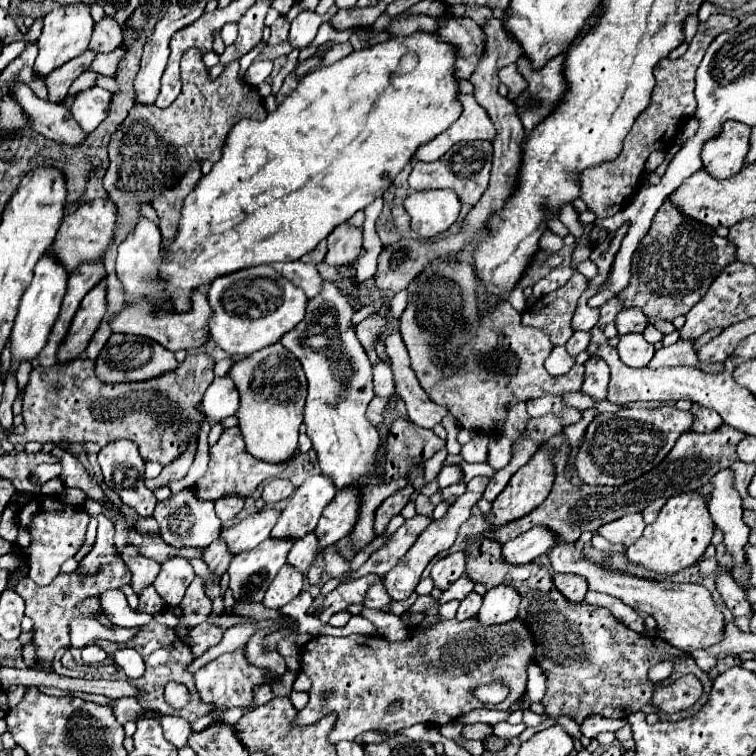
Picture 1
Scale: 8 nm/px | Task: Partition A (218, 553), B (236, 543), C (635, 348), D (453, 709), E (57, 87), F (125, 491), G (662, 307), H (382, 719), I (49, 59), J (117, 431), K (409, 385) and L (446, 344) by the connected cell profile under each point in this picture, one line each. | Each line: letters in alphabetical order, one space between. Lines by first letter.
A
B
C
D H
E
F
G
I
J
K
L

